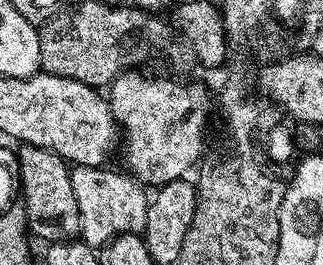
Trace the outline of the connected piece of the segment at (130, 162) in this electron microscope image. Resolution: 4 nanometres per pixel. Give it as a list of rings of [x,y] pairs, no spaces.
[[[122,70],[107,91],[109,107],[123,132],[123,155],[128,174],[142,184],[162,185],[180,180],[185,170],[201,155],[205,143],[205,122],[209,119],[209,95],[201,87],[184,87],[169,79],[148,79],[140,70]]]

